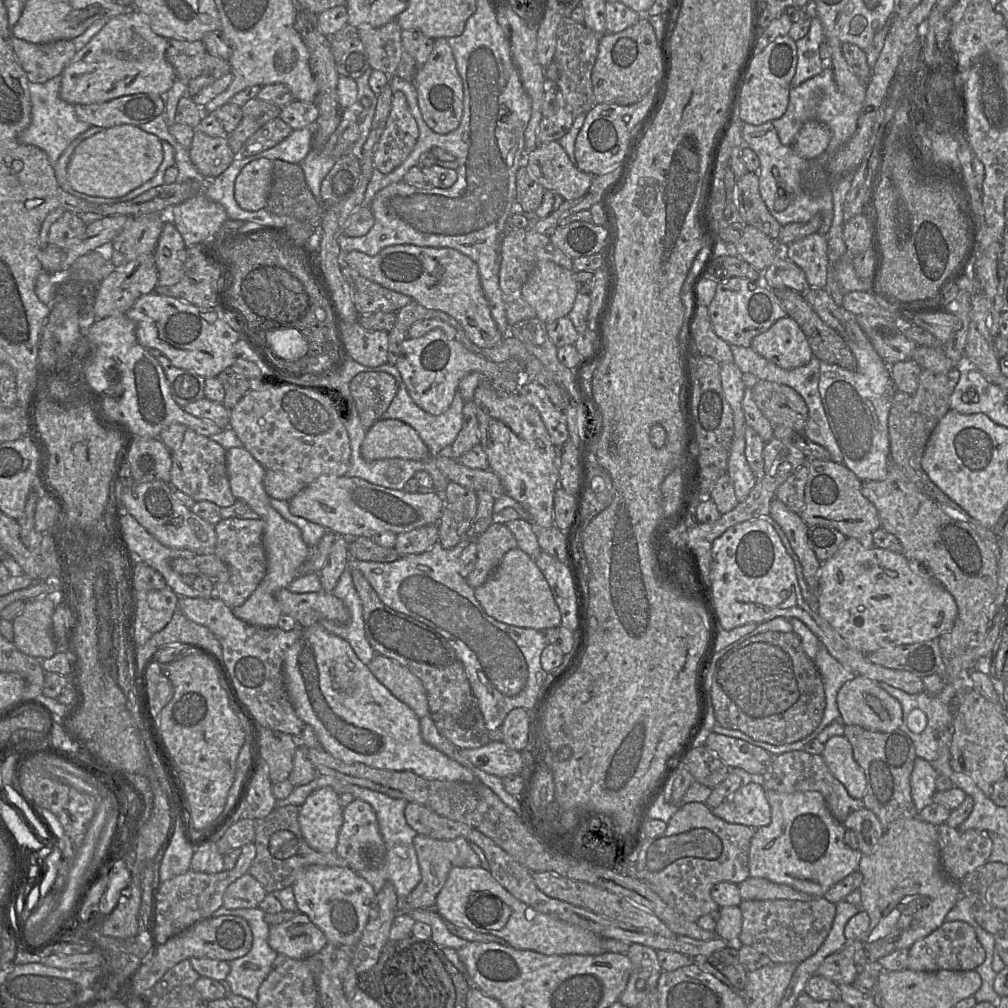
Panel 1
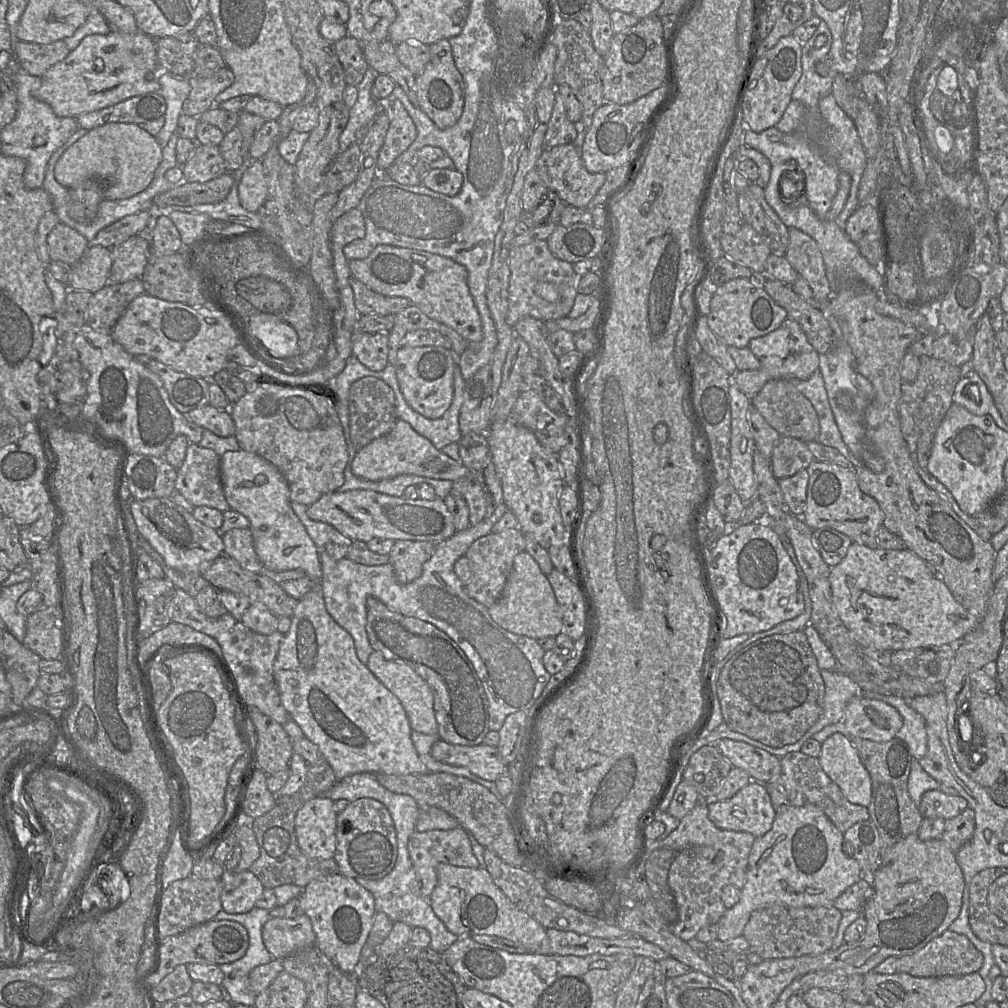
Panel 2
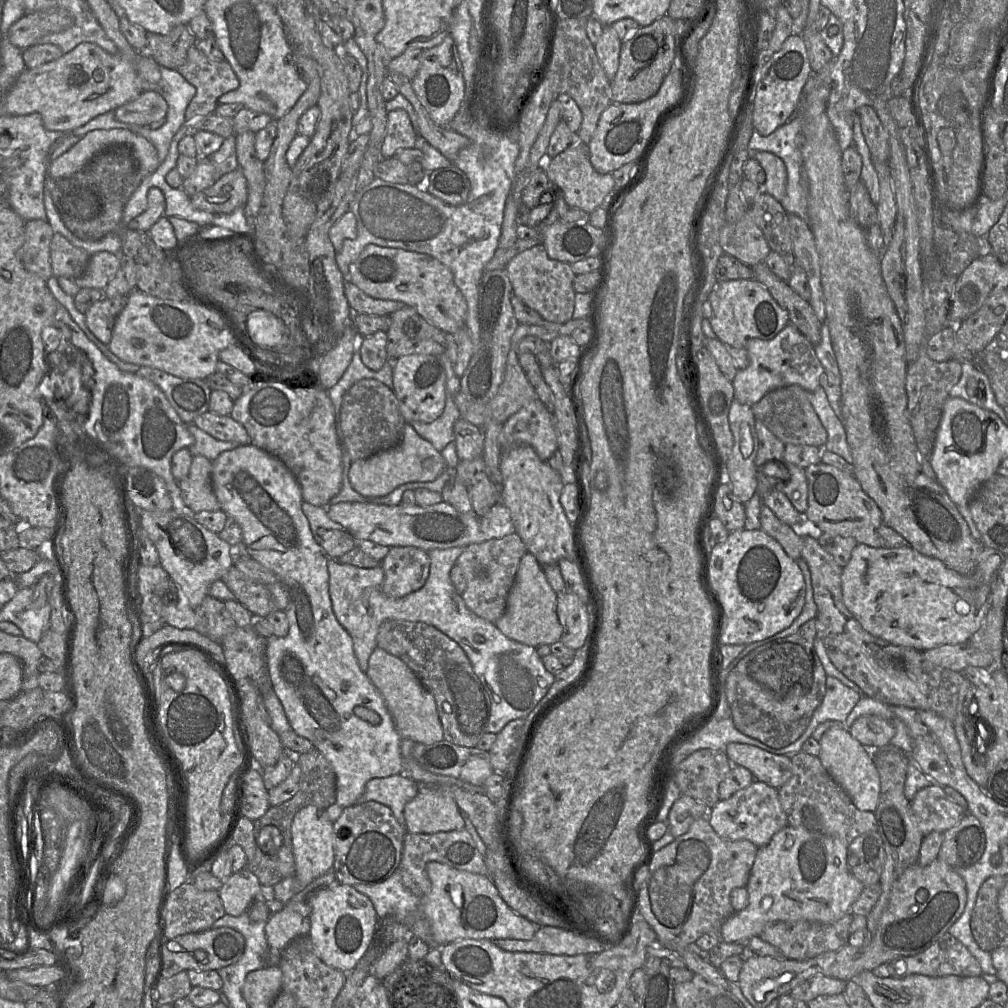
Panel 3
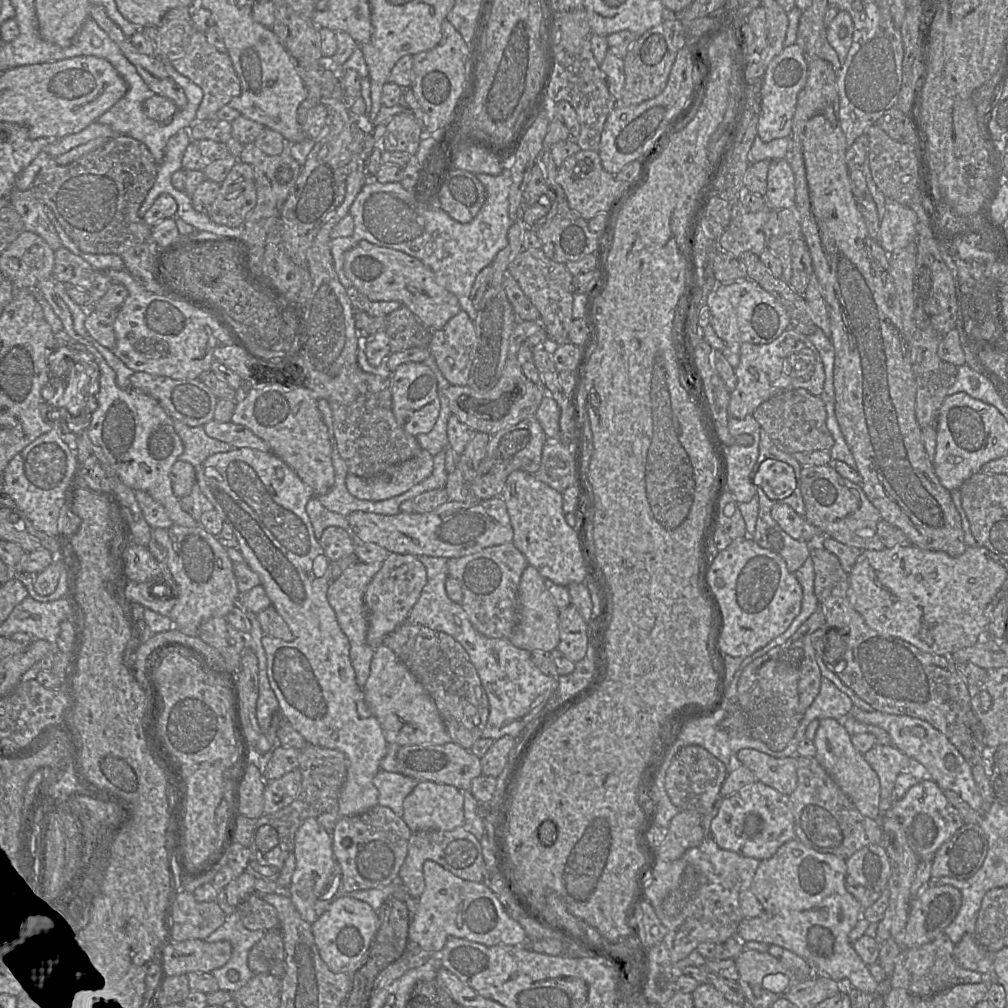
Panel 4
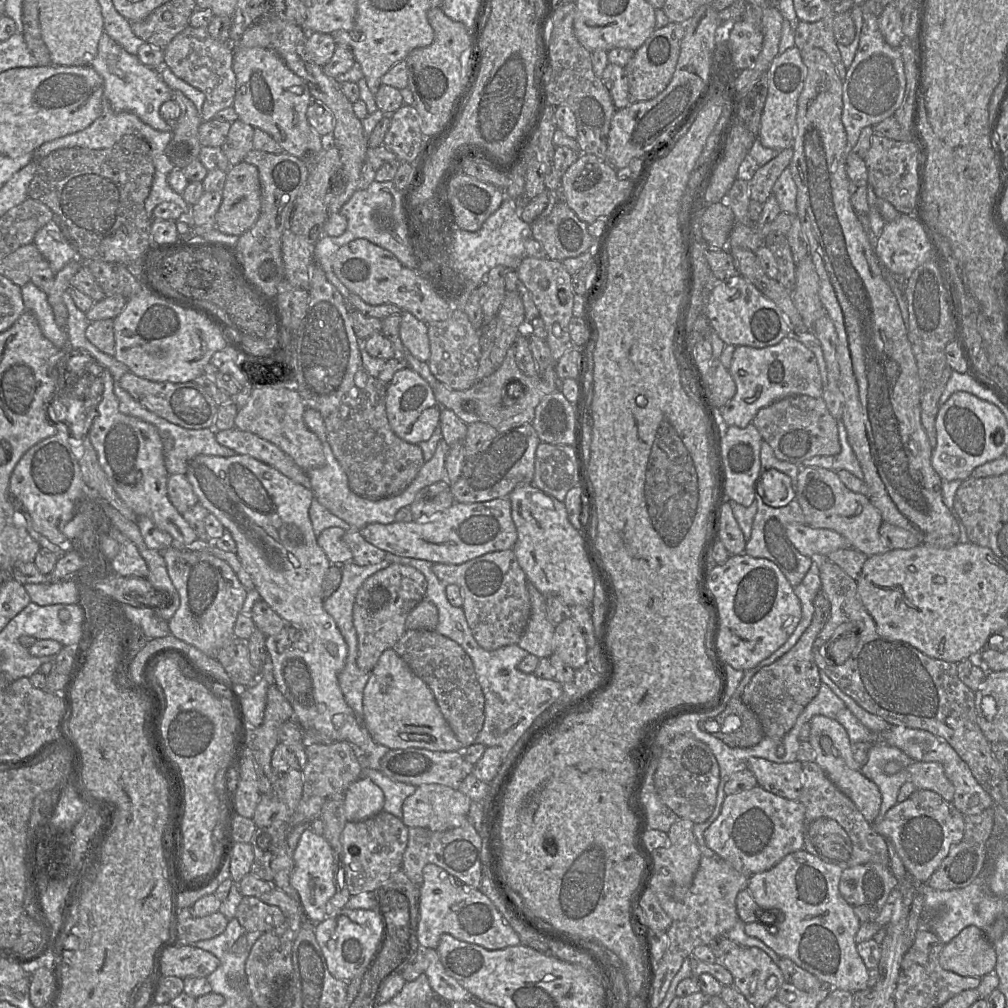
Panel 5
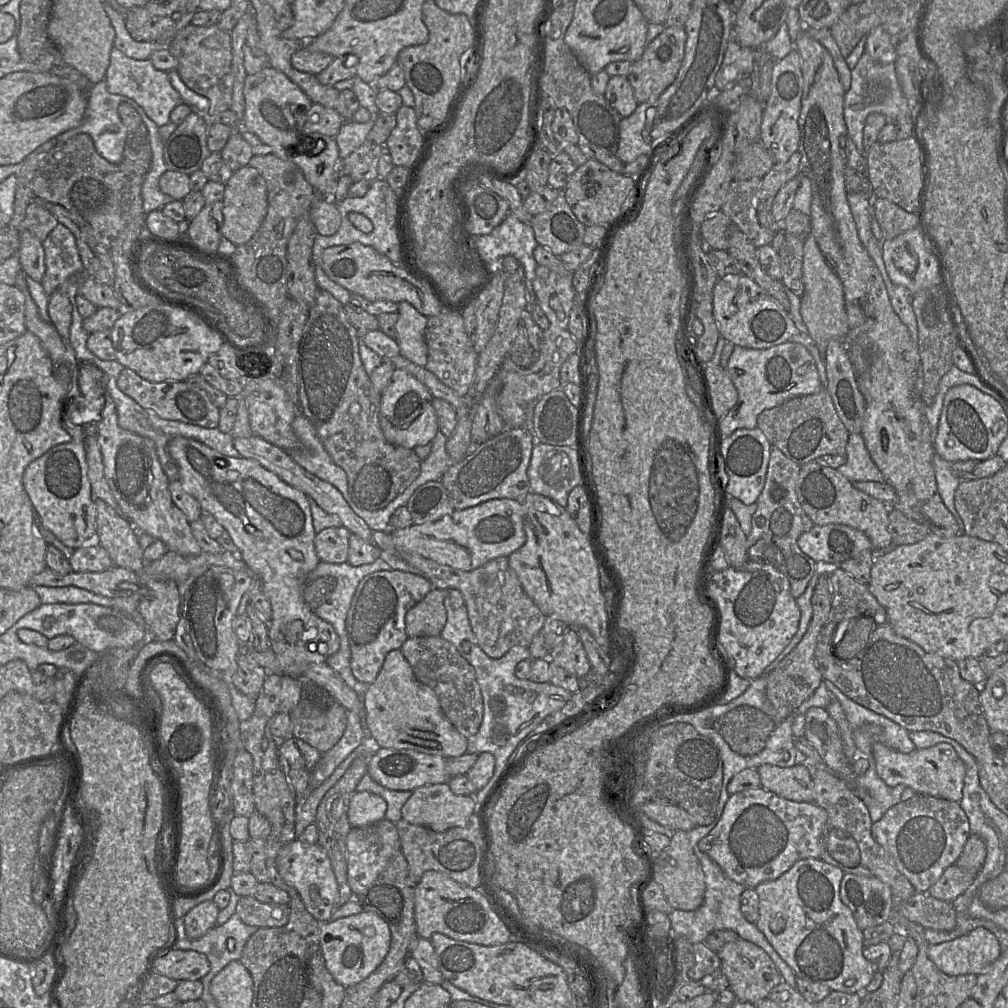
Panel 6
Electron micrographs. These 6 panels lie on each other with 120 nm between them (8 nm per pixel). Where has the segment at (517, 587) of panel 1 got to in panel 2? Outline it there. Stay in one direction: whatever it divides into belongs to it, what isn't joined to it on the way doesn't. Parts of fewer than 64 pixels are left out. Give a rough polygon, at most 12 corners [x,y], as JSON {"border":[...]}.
{"border":[[517,554],[488,608],[501,628],[533,639],[562,632],[538,563]]}

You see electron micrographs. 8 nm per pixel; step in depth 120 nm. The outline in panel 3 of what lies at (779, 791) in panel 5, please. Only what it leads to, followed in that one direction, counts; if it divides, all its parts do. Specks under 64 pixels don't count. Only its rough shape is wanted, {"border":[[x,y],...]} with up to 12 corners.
{"border":[[731,742],[725,753],[760,781],[779,789],[791,758]]}

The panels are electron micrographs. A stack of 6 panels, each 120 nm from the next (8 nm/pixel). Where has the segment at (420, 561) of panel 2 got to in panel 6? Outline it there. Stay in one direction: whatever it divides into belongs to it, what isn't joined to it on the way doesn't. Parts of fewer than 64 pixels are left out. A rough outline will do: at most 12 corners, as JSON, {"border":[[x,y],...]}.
{"border":[[376,571],[346,618],[351,671],[374,682],[408,639],[425,577]]}

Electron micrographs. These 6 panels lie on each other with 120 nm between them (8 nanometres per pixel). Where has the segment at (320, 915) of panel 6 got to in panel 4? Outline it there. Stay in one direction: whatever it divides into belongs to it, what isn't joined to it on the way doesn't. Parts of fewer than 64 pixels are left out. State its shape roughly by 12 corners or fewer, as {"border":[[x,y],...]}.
{"border":[[316,818],[296,832],[288,894],[311,925],[336,865],[332,833]]}

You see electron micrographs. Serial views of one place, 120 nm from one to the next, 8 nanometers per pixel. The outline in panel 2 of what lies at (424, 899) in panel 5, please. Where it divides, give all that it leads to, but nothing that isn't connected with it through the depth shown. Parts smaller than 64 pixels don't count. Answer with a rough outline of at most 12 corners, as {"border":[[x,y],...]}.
{"border":[[440,863],[429,902],[456,936],[530,951],[546,929],[483,867]]}

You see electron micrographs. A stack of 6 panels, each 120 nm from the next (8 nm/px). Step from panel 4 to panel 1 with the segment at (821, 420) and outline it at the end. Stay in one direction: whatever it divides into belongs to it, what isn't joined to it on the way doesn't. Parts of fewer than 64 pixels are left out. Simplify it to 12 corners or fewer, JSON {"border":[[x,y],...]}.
{"border":[[759,380],[751,392],[773,426],[803,431],[808,407],[793,388]]}

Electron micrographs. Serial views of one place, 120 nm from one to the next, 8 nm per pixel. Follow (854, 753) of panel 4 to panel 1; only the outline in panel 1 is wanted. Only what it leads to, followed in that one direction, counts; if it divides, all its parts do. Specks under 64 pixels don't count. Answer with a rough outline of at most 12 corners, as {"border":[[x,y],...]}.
{"border":[[844,735],[830,737],[822,756],[849,795],[863,799],[866,776]]}

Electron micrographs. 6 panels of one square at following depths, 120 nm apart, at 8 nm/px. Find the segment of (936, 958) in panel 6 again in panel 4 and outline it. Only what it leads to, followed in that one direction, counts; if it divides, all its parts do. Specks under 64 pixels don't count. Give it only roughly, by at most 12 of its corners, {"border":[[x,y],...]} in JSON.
{"border":[[971,934],[955,944],[953,956],[963,969],[988,975],[993,955]]}

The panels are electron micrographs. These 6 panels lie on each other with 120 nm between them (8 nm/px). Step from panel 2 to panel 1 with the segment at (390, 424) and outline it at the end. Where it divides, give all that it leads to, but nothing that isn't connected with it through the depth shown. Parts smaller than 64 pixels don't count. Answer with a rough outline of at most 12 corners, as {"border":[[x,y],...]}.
{"border":[[364,372],[350,382],[361,424],[370,429],[398,391],[386,372]]}

